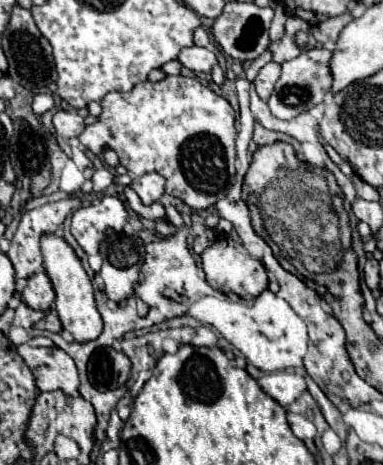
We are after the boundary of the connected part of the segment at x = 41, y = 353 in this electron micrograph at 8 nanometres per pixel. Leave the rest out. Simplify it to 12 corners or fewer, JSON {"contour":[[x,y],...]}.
{"contour":[[33,337],[17,353],[39,391],[67,397],[79,391],[77,367],[47,337]]}

